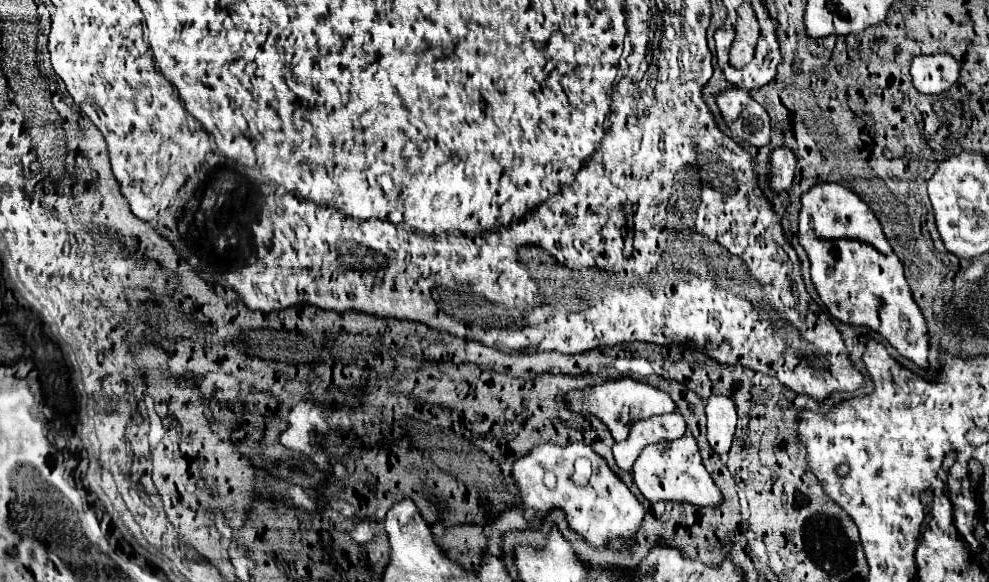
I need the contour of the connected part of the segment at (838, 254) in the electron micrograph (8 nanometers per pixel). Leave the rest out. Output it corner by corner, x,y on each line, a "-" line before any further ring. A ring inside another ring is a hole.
828,182
816,184
802,194
796,236
808,254
812,282
834,318
882,334
902,356
926,368
928,328
924,316
912,300
902,264
888,244
878,218
864,204
850,188

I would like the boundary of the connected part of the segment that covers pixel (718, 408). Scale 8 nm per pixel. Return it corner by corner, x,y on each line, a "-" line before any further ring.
710,396
706,400
706,418
708,418
708,442
710,446
724,456
734,438
736,430
736,406
730,398

